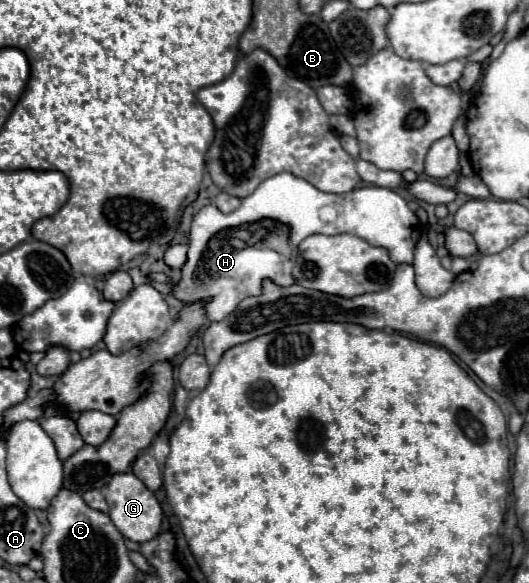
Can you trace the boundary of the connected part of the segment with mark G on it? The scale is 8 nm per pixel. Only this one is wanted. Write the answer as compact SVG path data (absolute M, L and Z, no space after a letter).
M132 472L114 474L104 488L104 496L110 506L110 518L114 526L124 534L124 538L142 544L158 536L160 524L162 524L162 508L156 496Z

